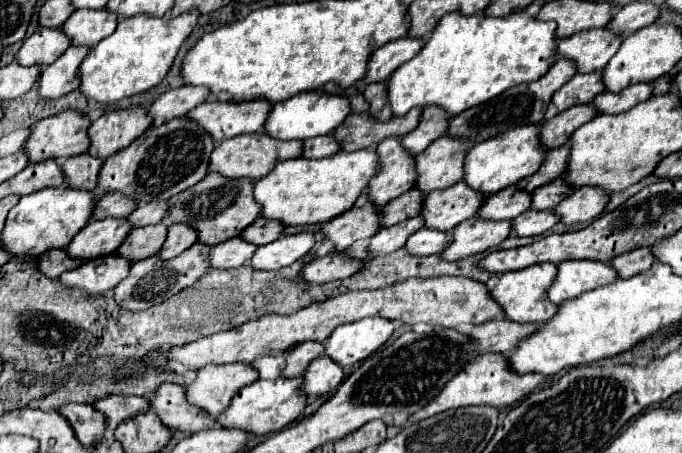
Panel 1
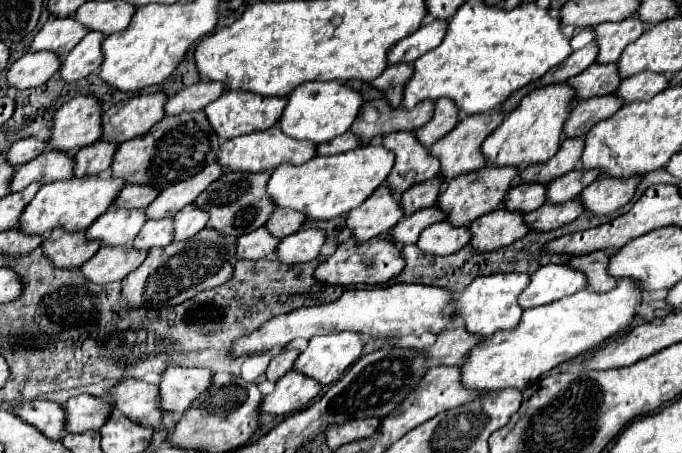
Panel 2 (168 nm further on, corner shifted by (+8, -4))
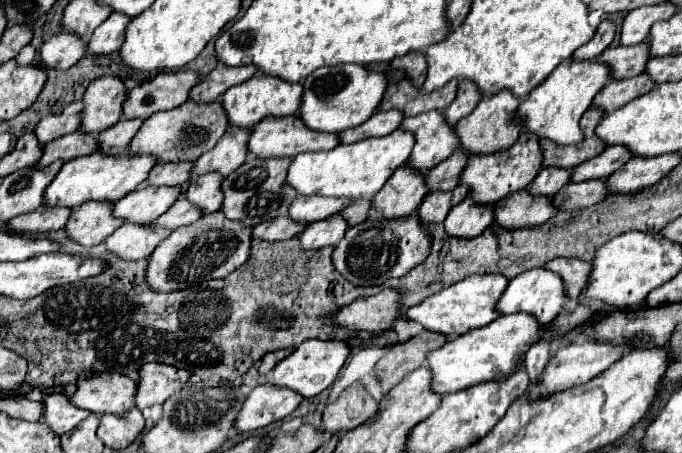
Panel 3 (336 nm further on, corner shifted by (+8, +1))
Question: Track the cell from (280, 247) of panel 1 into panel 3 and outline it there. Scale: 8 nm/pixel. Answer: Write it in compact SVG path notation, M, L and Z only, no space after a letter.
M331 215L327 219L311 223L297 239L303 245L303 249L319 249L325 245L337 245L345 231L347 231L347 221L343 215Z

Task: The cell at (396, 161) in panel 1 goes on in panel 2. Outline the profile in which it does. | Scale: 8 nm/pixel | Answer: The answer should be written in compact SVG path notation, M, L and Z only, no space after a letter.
M393 132L383 136L383 146L395 154L395 164L387 176L387 186L401 194L423 180L431 180L439 172L439 160L429 156L413 132Z

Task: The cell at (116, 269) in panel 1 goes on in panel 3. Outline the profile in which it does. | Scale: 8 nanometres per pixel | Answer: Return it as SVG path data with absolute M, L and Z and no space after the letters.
M125 223L105 239L105 245L121 259L145 259L169 235L169 229L151 229L151 225Z

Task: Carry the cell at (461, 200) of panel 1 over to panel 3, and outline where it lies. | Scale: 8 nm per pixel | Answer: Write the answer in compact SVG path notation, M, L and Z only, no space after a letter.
M521 133L521 137L515 141L515 145L511 145L511 149L505 149L503 153L471 157L461 175L461 183L471 187L469 195L477 203L493 205L515 191L527 189L527 185L531 185L531 181L535 179L535 173L539 173L539 169L541 169L541 163L543 163L541 159L543 159L543 155L539 153L539 137L535 137L535 133Z

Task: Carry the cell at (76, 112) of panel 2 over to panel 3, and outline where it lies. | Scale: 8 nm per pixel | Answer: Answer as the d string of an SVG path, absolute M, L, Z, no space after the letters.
M105 75L95 79L85 95L85 109L81 113L81 129L99 135L101 131L113 127L123 117L123 103L127 99L127 87L123 79L115 75Z

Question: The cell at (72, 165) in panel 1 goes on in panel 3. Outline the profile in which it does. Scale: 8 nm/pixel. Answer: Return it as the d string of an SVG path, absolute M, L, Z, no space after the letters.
M121 119L99 133L99 151L107 155L125 155L131 139L143 125L143 119Z

